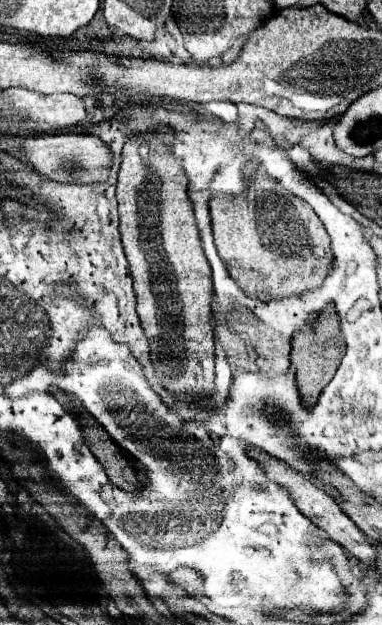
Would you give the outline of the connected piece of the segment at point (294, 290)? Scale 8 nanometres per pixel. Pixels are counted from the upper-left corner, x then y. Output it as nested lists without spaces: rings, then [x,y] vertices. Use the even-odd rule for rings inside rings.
[[[221,194],[211,200],[215,248],[237,286],[247,296],[259,300],[301,296],[319,288],[333,268],[333,252],[329,234],[313,208],[305,206],[305,210],[301,210],[301,226],[265,226],[265,230],[273,230],[273,238],[265,238],[261,220],[249,210],[245,198],[249,198],[249,194],[237,198]]]

